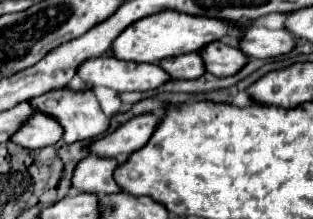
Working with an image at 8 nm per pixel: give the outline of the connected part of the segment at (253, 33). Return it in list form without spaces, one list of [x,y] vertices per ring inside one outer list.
[[[249,26],[245,28],[239,50],[249,58],[275,58],[291,52],[293,34],[287,30],[269,30],[265,26]]]

